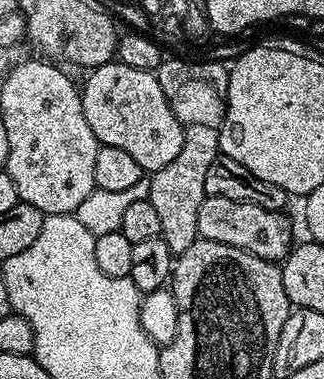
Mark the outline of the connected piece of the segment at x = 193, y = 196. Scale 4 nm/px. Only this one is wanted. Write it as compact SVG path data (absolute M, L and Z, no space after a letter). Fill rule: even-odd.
M175 156L171 164L161 170L152 171L149 183L149 203L159 212L159 228L161 239L171 248L176 256L187 252L191 244L199 237L199 204L205 199L205 181L207 168L211 168L209 158L181 158Z

